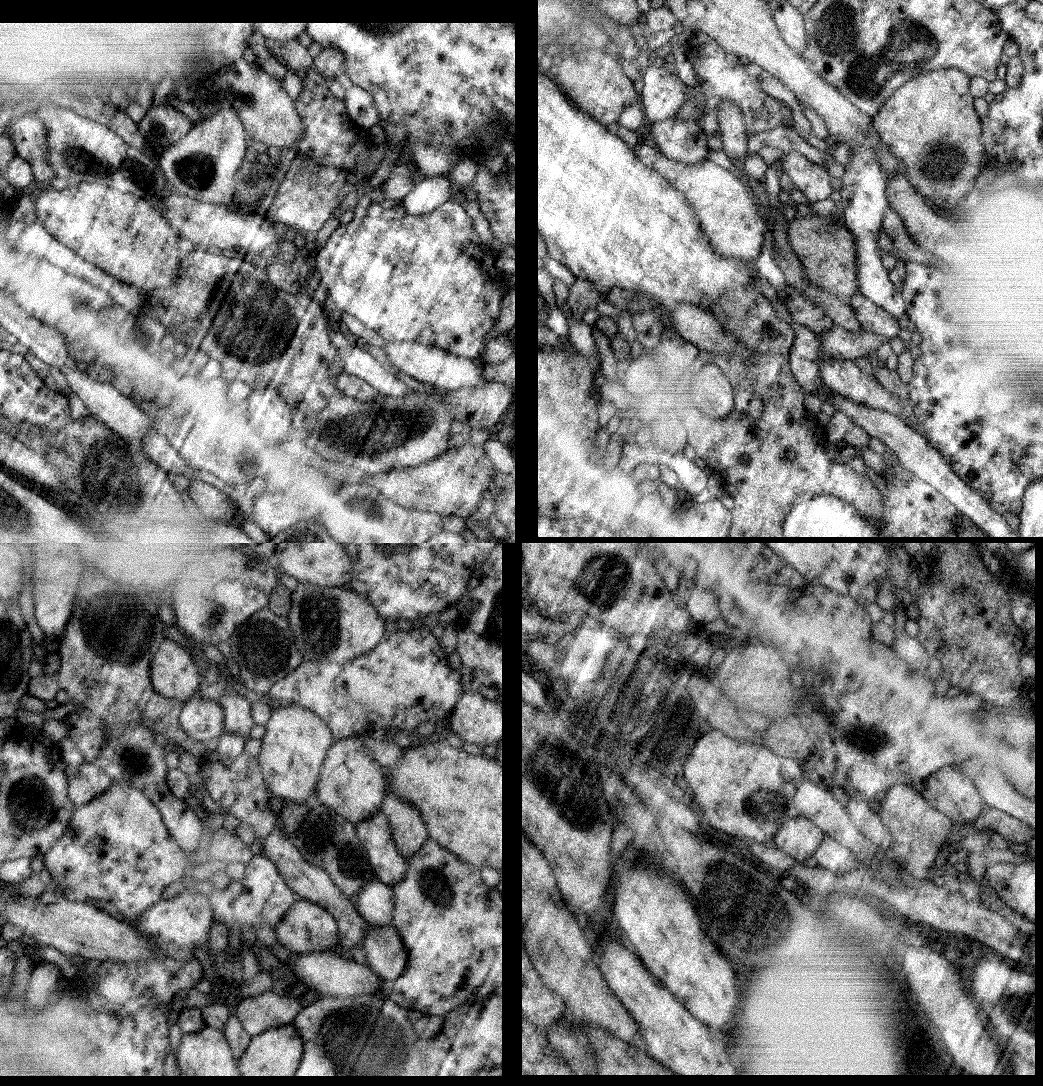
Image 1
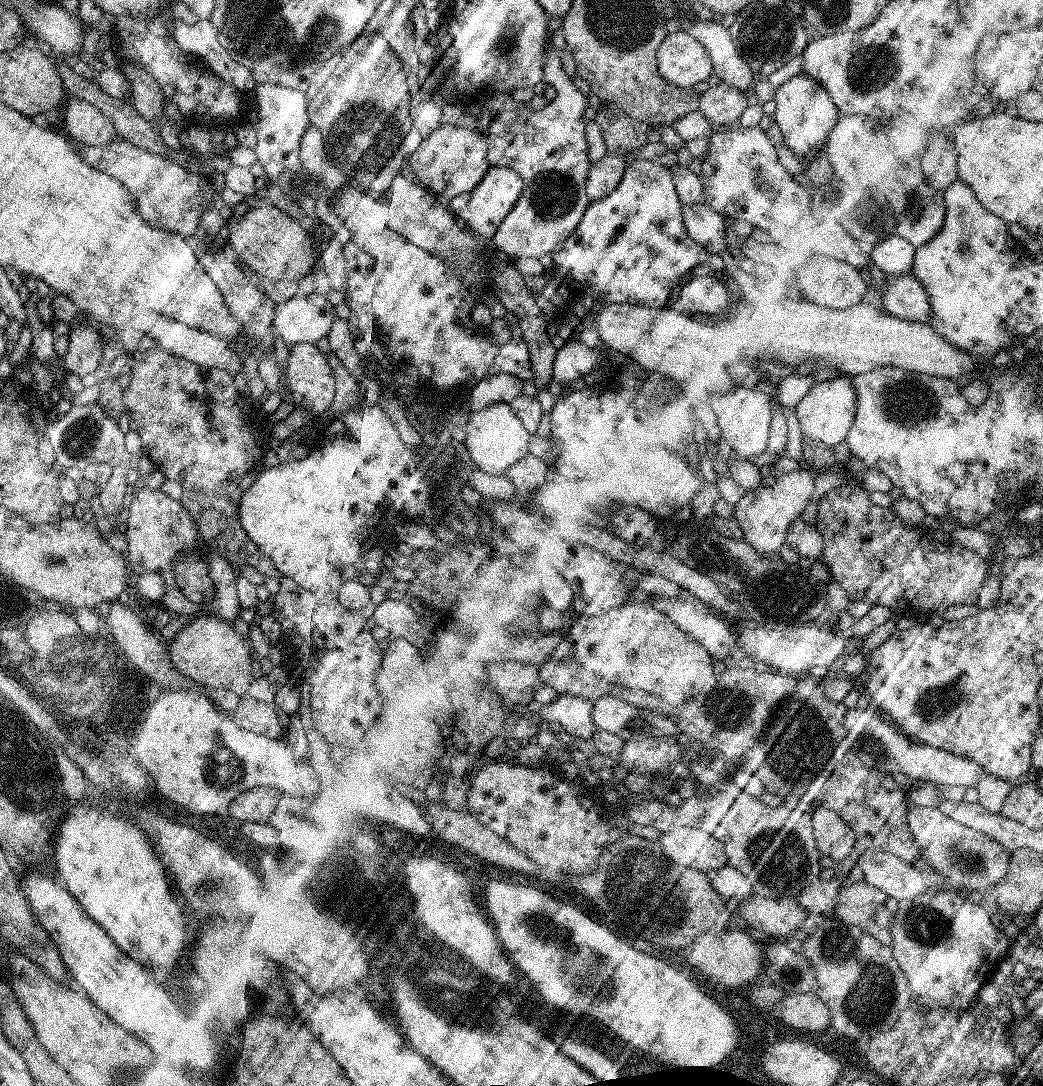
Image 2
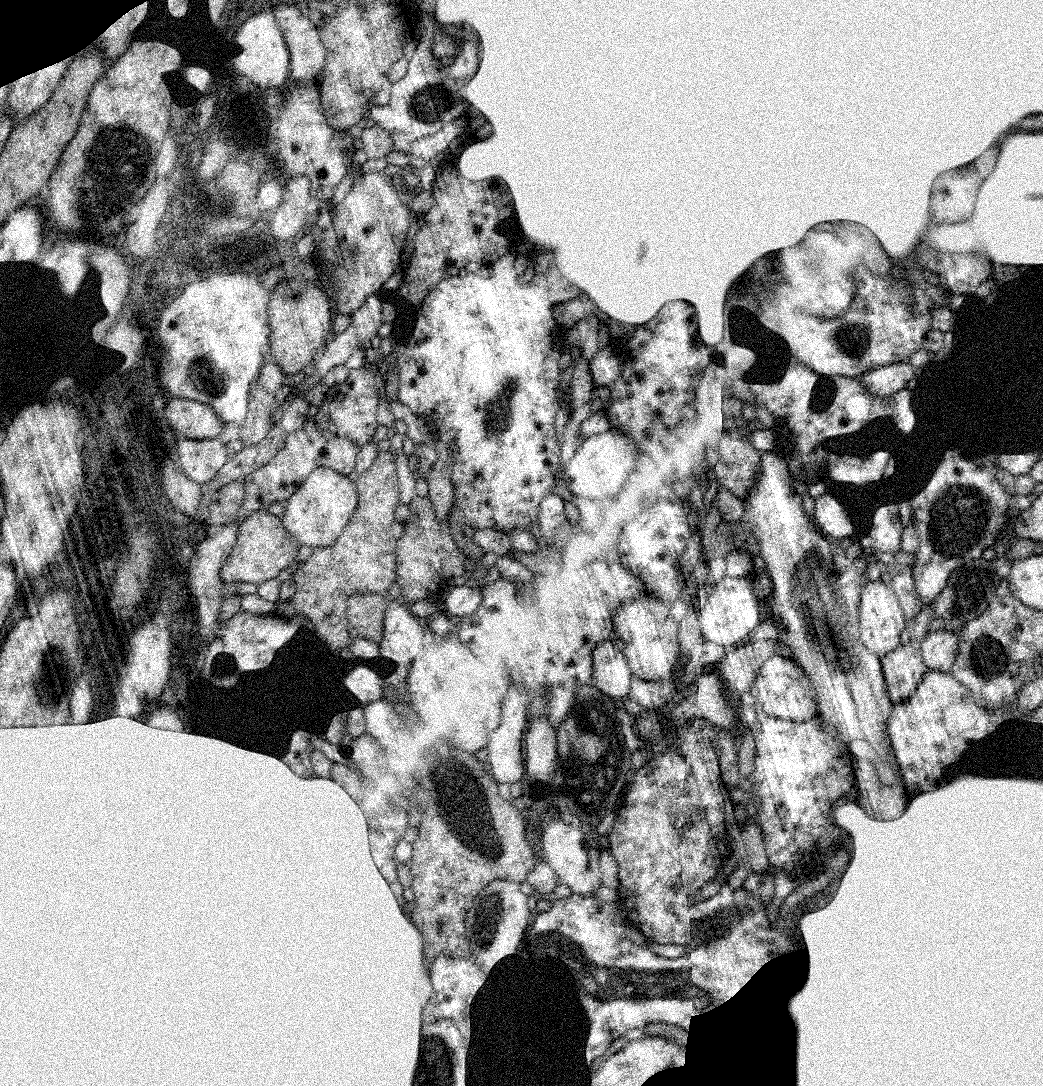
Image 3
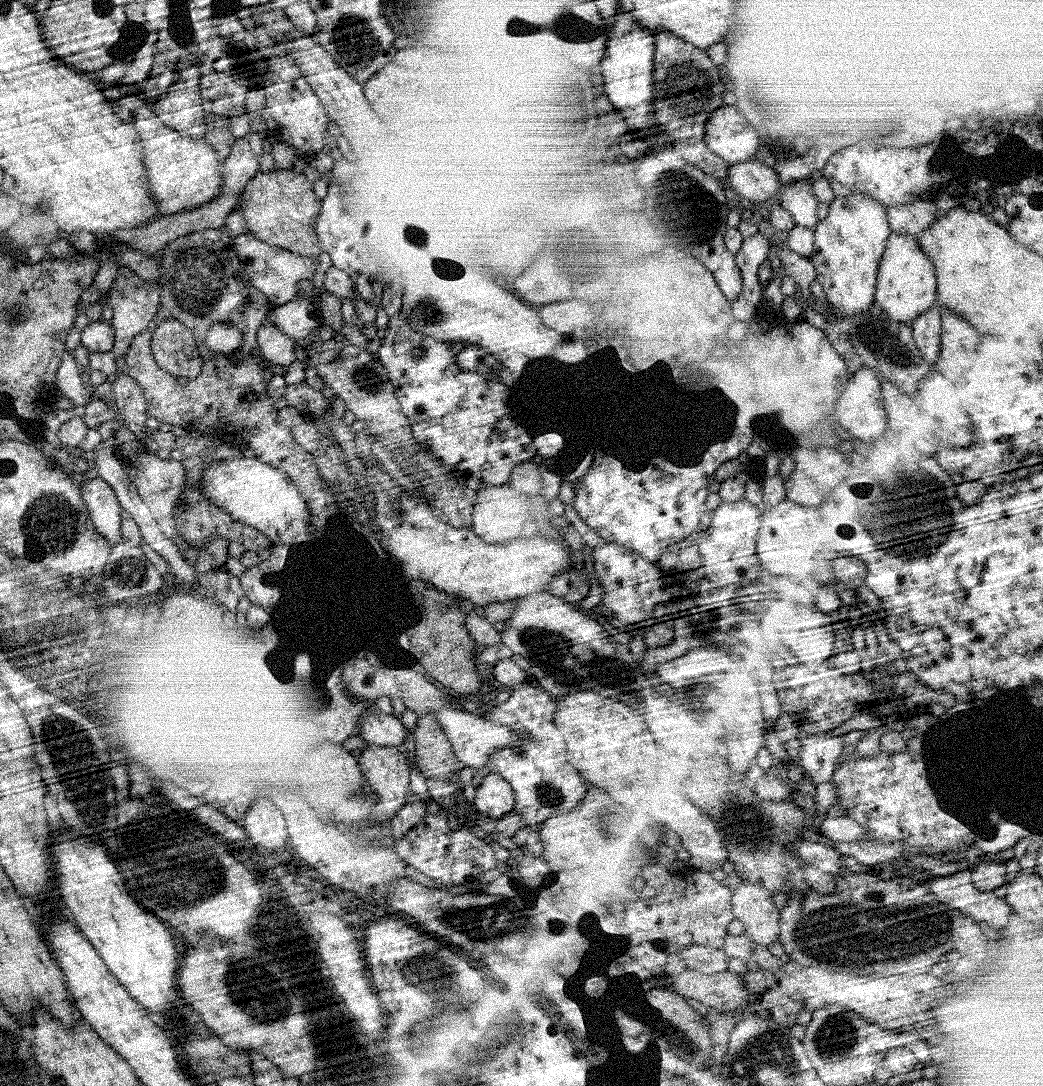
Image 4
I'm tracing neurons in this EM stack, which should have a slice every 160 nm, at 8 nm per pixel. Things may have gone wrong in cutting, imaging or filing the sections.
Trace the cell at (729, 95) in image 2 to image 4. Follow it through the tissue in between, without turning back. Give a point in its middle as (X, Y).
(757, 182)

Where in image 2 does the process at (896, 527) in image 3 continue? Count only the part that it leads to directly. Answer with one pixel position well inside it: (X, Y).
(707, 227)

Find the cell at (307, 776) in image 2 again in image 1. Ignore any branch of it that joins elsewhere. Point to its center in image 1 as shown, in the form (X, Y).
(832, 854)

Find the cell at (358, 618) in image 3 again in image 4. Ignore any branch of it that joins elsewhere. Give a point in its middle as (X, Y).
(436, 760)

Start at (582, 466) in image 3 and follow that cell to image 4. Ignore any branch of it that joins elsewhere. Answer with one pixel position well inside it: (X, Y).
(500, 516)

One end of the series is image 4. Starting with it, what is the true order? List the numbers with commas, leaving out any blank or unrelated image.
4, 1, 2, 3

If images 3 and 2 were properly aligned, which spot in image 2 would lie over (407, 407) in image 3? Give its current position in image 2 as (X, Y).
(351, 562)

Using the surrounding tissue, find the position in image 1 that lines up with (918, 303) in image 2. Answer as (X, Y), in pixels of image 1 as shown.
(382, 943)

